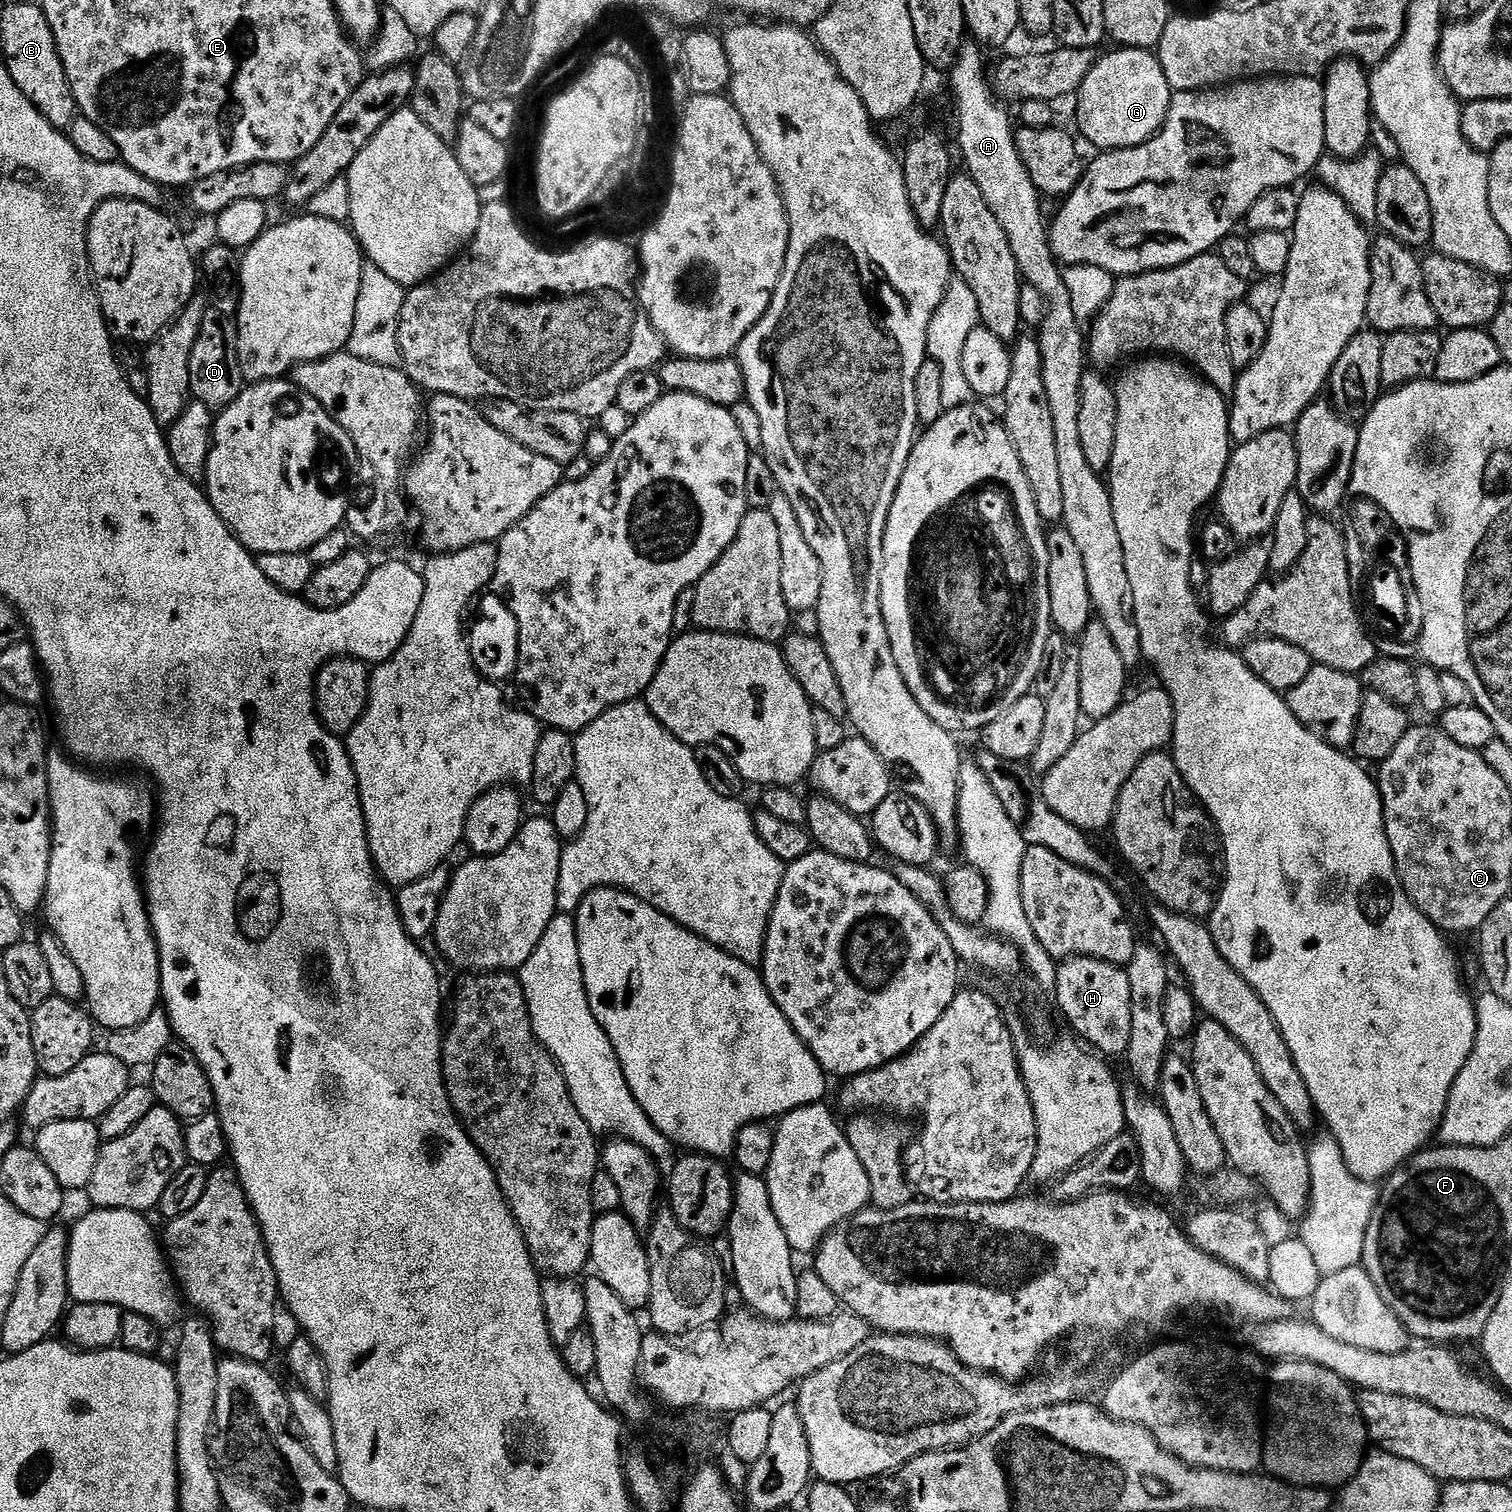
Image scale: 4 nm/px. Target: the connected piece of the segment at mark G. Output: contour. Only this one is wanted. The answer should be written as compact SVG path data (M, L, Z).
M1117 47L1109 56L1101 55L1096 65L1086 74L1079 92L1074 97L1076 103L1076 124L1080 127L1079 135L1089 140L1096 150L1115 150L1133 148L1151 140L1164 124L1168 116L1168 107L1173 98L1172 87L1162 74L1159 55L1142 48Z

